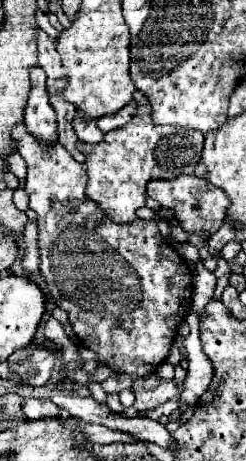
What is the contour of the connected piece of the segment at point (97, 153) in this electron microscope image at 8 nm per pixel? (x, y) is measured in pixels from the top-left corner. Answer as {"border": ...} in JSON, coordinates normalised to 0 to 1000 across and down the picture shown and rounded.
{"border":[[[557,195],[557,265],[435,286],[419,308],[354,312],[313,308],[313,325],[346,334],[354,356],[354,425],[386,434],[467,482],[549,477],[549,456],[589,447],[589,403],[638,386],[720,386],[728,377],[785,377],[801,338],[825,325],[825,286],[736,273],[630,273],[614,265],[614,230],[598,213]]]}

